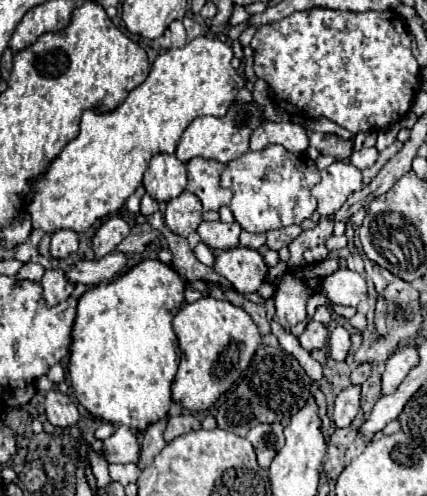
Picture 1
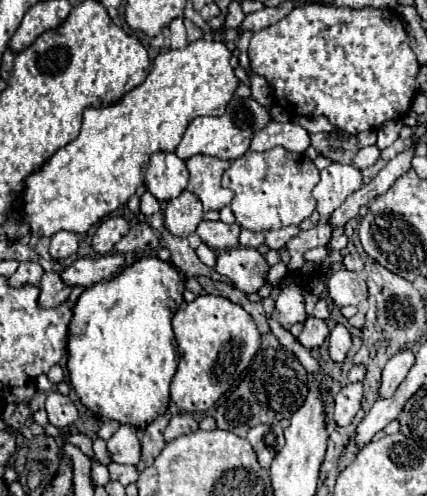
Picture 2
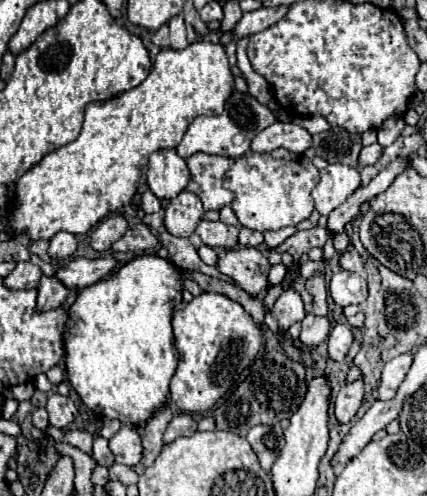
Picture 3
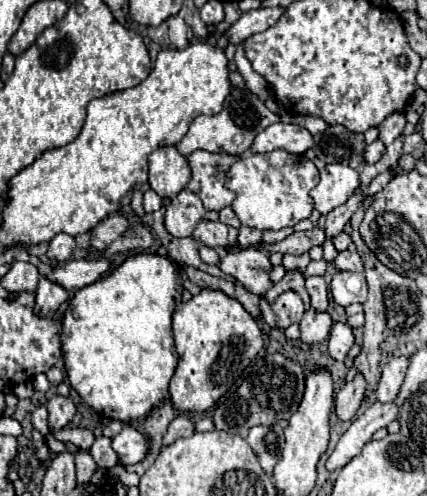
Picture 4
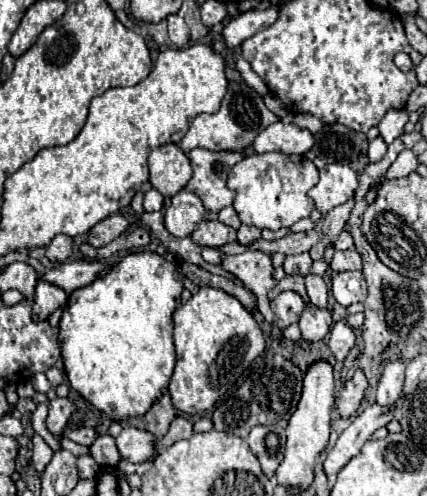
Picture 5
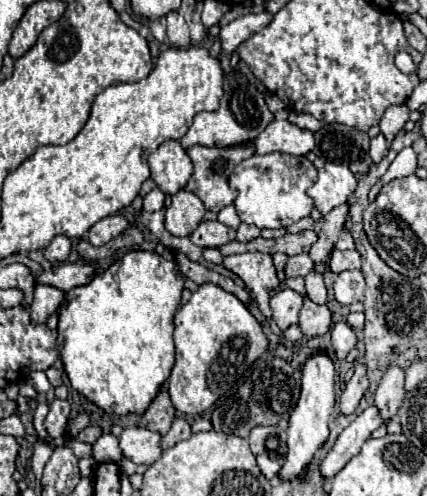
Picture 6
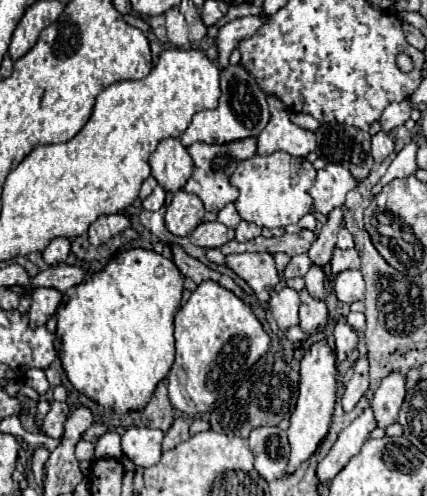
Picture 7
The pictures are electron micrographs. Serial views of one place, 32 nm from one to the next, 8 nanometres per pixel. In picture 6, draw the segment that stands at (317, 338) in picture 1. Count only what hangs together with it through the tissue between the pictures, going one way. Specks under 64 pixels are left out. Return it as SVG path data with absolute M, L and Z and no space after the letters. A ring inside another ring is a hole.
M306 294L302 296L304 304L300 308L300 328L306 338L320 336L328 332L330 326L330 310L326 304L316 304L312 302Z

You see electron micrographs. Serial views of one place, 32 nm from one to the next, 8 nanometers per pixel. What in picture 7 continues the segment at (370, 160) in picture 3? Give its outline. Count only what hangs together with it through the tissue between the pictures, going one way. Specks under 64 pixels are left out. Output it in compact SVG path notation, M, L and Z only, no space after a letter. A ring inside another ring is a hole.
M380 130L372 138L372 158L374 158L374 162L380 164L384 158L388 158L388 154L392 154L392 150L394 150L394 138L388 132Z

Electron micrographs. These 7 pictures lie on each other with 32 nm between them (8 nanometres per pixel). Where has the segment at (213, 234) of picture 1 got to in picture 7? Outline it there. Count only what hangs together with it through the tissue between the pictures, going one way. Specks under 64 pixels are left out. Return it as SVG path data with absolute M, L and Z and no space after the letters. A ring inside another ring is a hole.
M202 222L188 238L200 248L220 248L228 240L234 240L234 230L220 222Z

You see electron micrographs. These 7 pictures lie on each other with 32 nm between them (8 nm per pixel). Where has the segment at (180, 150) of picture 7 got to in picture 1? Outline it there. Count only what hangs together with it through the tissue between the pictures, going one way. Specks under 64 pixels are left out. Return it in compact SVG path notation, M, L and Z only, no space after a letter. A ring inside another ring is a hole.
M156 154L144 174L144 188L154 200L168 202L184 192L186 180L184 162L180 162L174 154Z

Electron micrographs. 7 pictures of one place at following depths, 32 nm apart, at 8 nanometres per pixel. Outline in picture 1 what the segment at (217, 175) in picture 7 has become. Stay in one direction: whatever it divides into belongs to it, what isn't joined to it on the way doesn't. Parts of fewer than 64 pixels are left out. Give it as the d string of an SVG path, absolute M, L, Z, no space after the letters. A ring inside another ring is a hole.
M188 160L188 190L196 194L204 206L204 210L220 210L222 206L230 204L232 192L220 188L220 174L226 164L216 160Z

